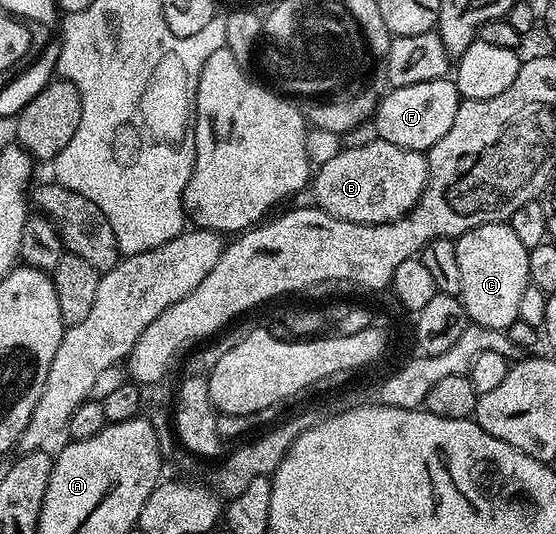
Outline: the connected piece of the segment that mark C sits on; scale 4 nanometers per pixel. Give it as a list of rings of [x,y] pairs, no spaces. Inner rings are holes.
[[[508,222],[503,223],[488,223],[487,225],[479,225],[475,229],[471,229],[467,233],[456,236],[455,242],[457,248],[455,249],[455,257],[459,261],[459,274],[461,279],[461,293],[460,301],[465,306],[465,314],[469,323],[478,323],[487,329],[499,329],[500,331],[508,331],[510,325],[517,320],[519,313],[519,301],[523,298],[523,289],[530,287],[529,281],[529,248],[524,247],[519,241],[519,237],[515,237],[515,229],[509,227]]]

